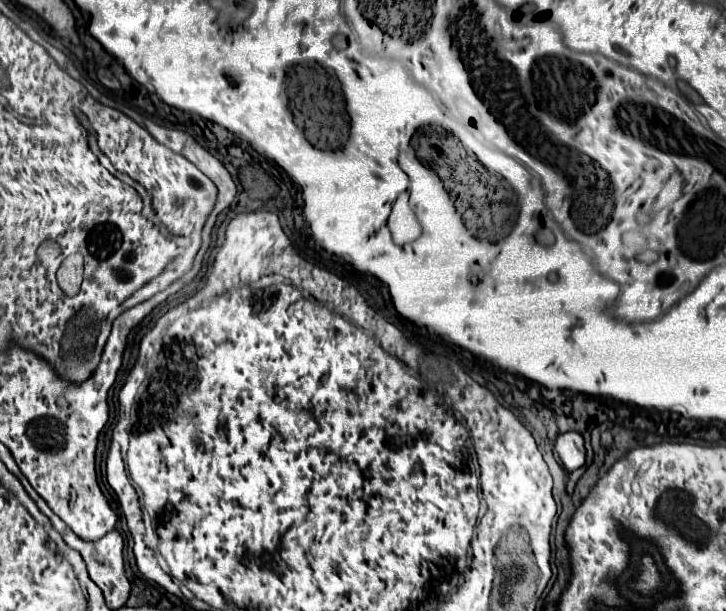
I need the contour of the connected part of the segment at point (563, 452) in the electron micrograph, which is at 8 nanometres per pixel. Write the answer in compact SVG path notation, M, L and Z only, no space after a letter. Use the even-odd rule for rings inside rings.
M578 432L558 434L554 446L556 446L556 452L558 452L558 456L560 456L560 460L568 472L584 466L586 448L584 448L584 438Z

